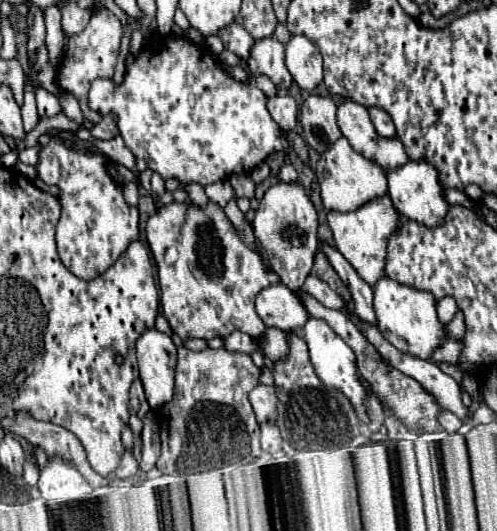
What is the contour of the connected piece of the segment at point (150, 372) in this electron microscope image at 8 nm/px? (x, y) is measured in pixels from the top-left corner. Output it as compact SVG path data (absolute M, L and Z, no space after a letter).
M150 329L138 339L136 351L140 380L146 391L148 405L152 409L160 409L172 399L174 393L176 345L172 343L170 335Z

